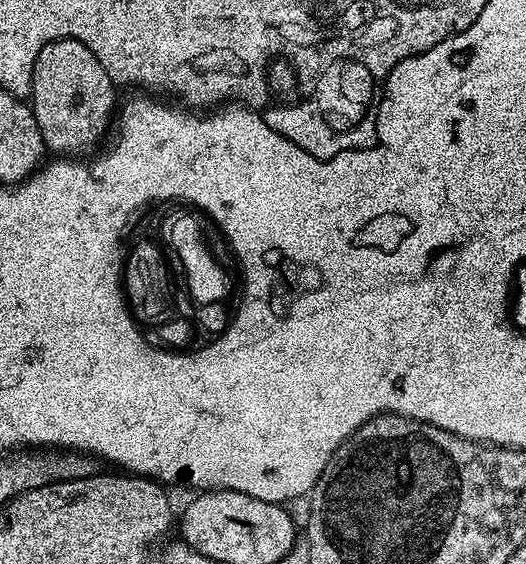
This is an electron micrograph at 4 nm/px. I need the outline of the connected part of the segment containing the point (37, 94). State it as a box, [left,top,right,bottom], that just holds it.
[28,39,119,157]

